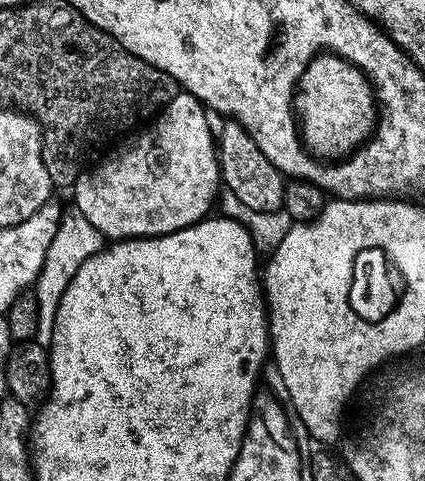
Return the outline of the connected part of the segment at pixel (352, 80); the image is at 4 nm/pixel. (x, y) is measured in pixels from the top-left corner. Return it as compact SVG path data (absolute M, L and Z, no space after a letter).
M313 56L294 90L294 119L307 152L327 162L345 158L370 139L376 127L374 90L366 75L343 56Z

